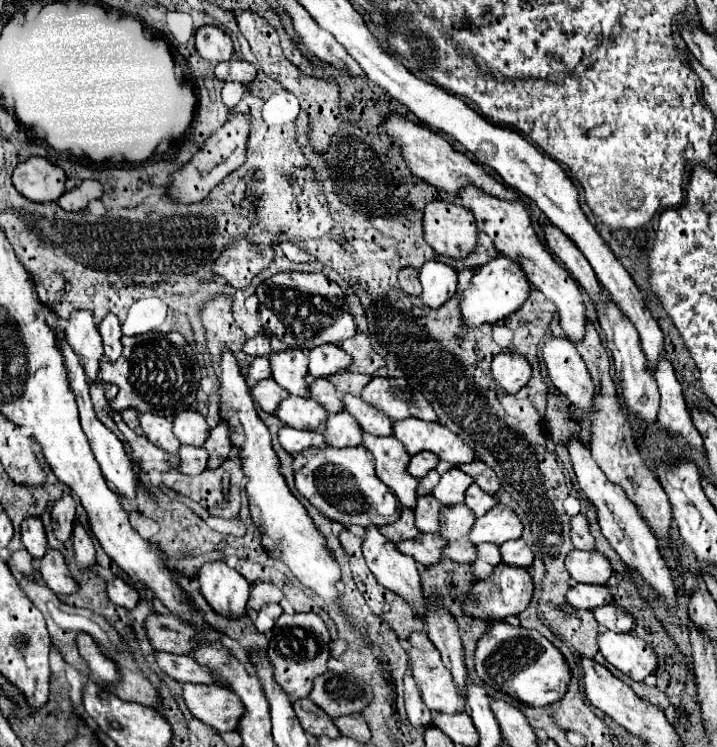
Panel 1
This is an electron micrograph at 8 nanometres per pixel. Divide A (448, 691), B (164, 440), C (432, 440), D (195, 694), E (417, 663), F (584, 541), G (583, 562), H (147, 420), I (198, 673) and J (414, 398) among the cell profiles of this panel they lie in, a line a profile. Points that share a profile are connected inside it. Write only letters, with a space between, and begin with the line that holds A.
A E
B H
C
D
F
G
I
J

